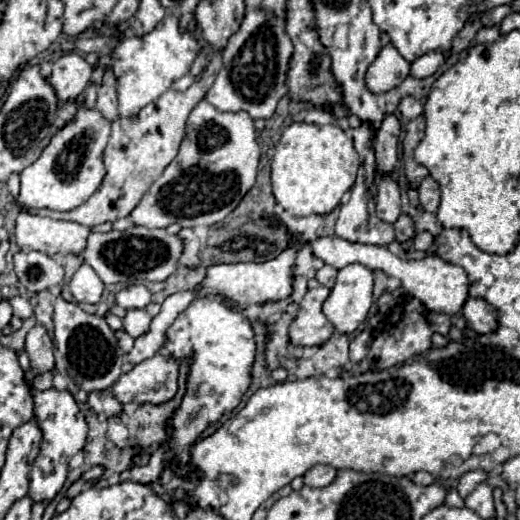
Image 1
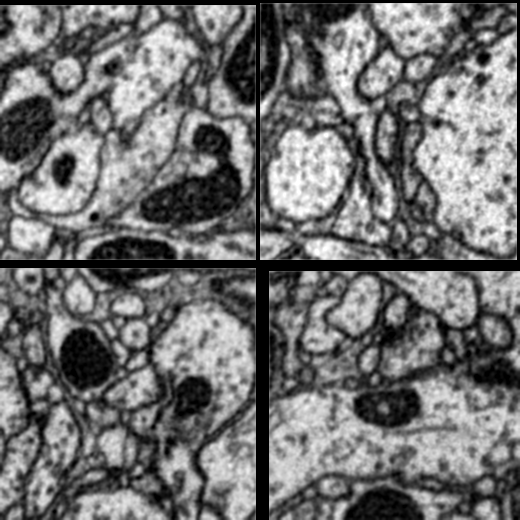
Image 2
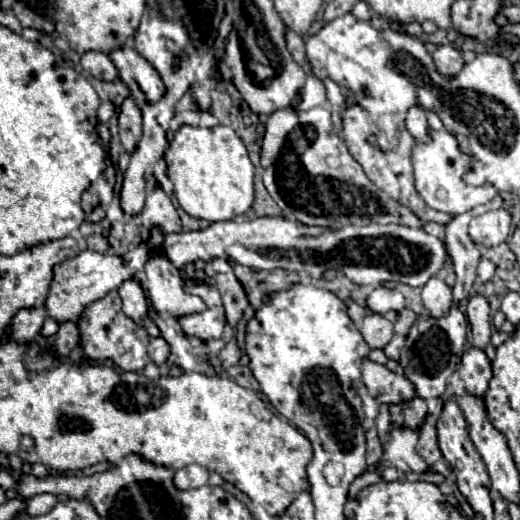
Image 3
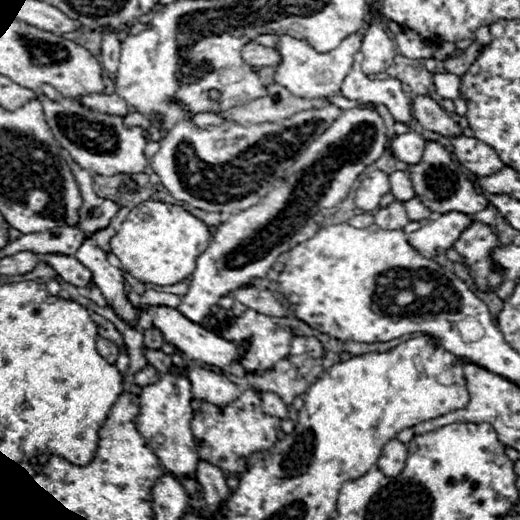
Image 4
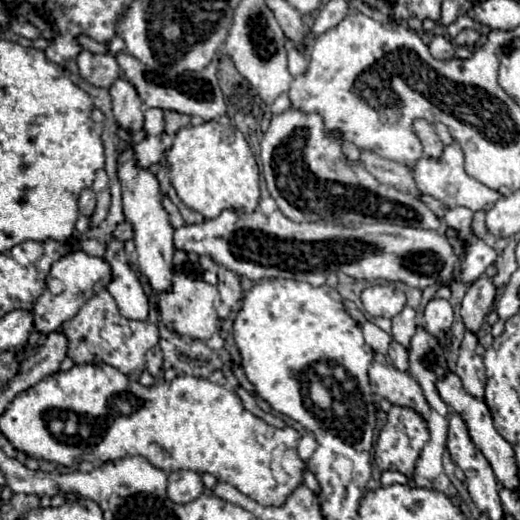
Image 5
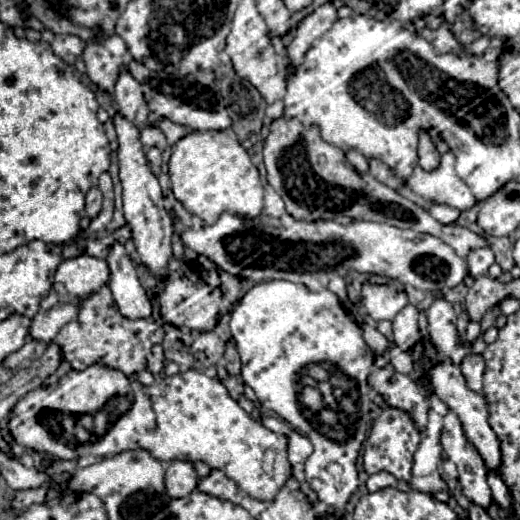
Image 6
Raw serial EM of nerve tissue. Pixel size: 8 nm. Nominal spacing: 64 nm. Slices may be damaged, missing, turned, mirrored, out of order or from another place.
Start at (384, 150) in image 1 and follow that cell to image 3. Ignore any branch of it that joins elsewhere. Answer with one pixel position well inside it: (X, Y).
(130, 119)

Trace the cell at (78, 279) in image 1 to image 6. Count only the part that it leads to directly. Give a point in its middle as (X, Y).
(442, 317)

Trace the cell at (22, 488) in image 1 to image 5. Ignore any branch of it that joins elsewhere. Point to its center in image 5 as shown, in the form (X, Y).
(495, 448)

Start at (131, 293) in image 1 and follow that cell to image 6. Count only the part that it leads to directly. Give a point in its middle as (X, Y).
(384, 303)

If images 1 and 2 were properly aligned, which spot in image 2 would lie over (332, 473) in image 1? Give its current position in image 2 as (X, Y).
(341, 484)

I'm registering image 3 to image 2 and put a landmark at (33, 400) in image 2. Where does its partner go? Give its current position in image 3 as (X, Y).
(481, 393)

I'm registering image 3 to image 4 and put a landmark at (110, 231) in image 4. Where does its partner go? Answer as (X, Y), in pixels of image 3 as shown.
(190, 123)

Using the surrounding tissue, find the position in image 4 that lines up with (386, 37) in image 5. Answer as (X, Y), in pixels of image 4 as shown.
(161, 28)

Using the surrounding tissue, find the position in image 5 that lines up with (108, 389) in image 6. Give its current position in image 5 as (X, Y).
(107, 391)

